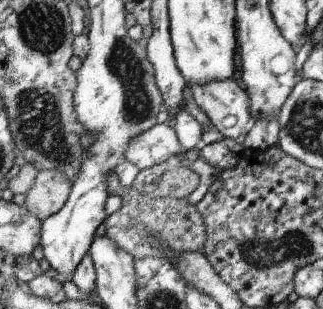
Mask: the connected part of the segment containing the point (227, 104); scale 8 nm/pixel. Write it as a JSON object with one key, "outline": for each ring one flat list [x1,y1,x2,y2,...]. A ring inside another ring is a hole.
{"outline":[[236,77,190,84,196,105,226,138,238,139,250,121,250,100]]}

